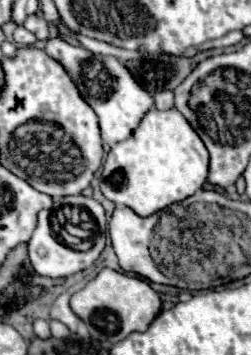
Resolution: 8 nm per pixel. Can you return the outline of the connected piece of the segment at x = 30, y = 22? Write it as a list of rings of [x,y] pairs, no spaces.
[[[28,16],[28,20],[24,22],[24,28],[30,30],[38,40],[48,40],[50,34],[48,34],[48,24],[42,16]]]

